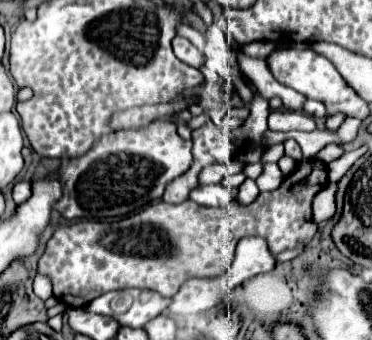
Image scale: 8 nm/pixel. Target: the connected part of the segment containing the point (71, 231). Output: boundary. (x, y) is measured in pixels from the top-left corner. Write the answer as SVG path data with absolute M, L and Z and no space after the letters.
M286 140L284 148L286 152L290 152L290 158L296 160L296 170L290 176L286 176L276 190L260 192L252 204L244 206L240 202L234 202L234 206L228 208L206 208L194 204L192 200L184 200L180 204L158 202L130 218L112 224L96 220L80 220L72 226L60 226L48 240L48 246L38 262L38 272L52 278L54 296L60 302L64 302L70 308L72 306L84 308L90 304L90 300L110 290L146 288L158 292L160 296L172 298L178 292L178 288L190 278L218 278L230 268L236 244L240 238L246 236L262 236L268 242L270 254L274 256L290 248L298 246L304 248L318 234L318 224L314 222L312 216L312 200L326 186L328 172L324 162L304 158L296 140Z

